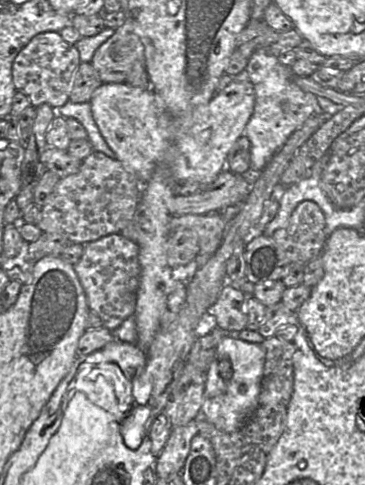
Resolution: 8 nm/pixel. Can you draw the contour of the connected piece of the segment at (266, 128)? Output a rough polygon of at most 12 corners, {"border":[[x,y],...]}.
{"border":[[266,49],[245,69],[255,107],[245,128],[260,173],[317,110],[291,67]]}

